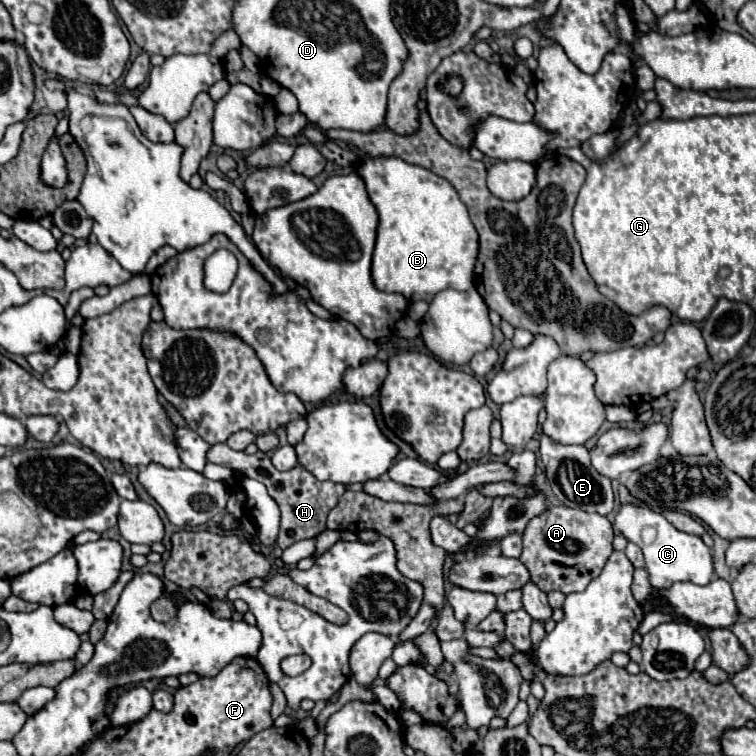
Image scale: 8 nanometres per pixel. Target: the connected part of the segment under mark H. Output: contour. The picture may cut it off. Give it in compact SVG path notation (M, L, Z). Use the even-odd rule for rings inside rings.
M226 443L212 445L212 449L208 451L208 461L216 463L216 465L230 467L234 473L244 473L246 477L256 479L256 481L266 485L268 495L278 503L280 513L282 513L280 535L276 541L276 545L280 549L286 549L286 547L290 547L302 539L318 537L326 529L326 517L328 517L330 509L334 509L338 505L340 497L346 491L346 485L342 485L342 483L330 483L330 481L314 479L314 475L310 475L310 471L306 471L300 465L290 469L290 471L276 471L276 467L272 465L272 461L268 459L266 453L256 451L254 455L246 455L244 451L230 449Z

